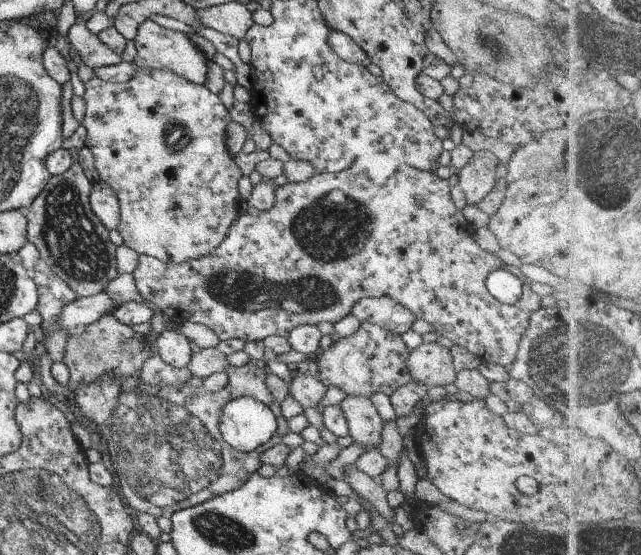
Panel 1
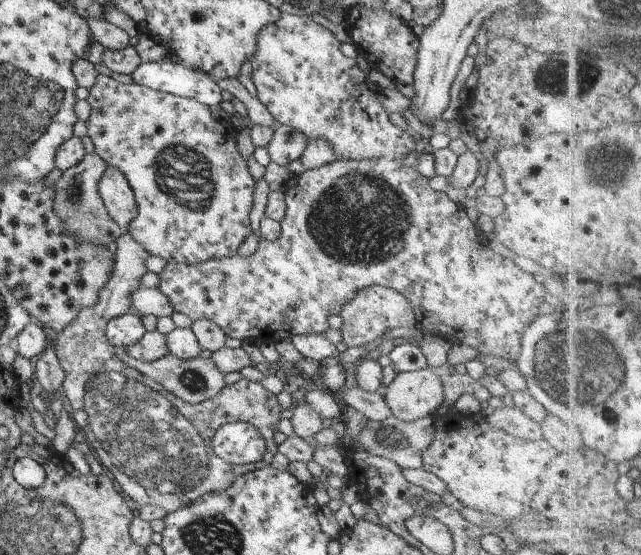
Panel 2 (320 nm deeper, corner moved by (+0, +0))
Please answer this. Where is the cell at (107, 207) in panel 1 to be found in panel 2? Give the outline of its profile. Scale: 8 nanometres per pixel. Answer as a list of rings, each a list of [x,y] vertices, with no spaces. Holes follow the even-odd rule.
[[[106,166],[97,186],[108,216],[125,231],[131,219],[135,218],[136,202],[124,174],[116,168]]]

